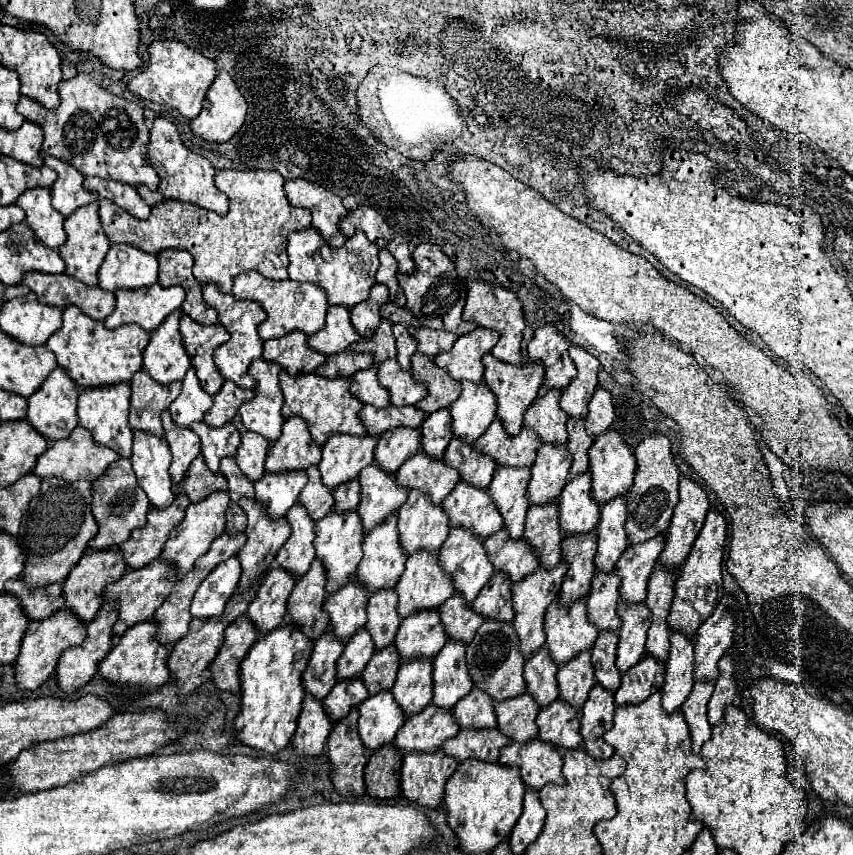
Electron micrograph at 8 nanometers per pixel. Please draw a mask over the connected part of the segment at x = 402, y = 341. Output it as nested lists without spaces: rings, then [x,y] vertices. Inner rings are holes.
[[[393,324],[393,334],[397,338],[397,360],[399,360],[399,366],[409,370],[411,354],[417,350],[417,340],[401,324]]]

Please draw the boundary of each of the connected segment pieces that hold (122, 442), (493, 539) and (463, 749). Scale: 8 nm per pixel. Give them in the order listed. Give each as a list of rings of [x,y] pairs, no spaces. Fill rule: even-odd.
[[[121,382],[121,386],[105,386],[105,390],[81,390],[79,394],[79,424],[85,426],[99,444],[105,444],[117,450],[123,458],[131,456],[133,430],[129,430],[129,382]]]
[[[505,528],[491,534],[485,540],[485,548],[495,570],[507,572],[513,582],[525,578],[539,566],[539,554],[535,554],[535,550],[523,538],[509,538],[509,530]]]
[[[459,730],[457,736],[447,738],[441,746],[445,754],[455,756],[459,762],[467,758],[479,758],[485,762],[497,762],[499,748],[509,744],[509,738],[501,730]]]

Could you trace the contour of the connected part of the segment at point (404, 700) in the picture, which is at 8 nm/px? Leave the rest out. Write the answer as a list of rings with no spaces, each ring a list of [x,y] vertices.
[[[413,658],[401,662],[397,680],[391,688],[405,716],[413,716],[423,710],[433,698],[433,660],[431,658]]]

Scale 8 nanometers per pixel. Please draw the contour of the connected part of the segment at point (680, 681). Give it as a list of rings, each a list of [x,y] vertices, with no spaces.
[[[673,630],[671,634],[671,650],[665,670],[665,684],[663,692],[663,706],[665,710],[677,710],[693,688],[693,646],[695,638],[687,638],[681,630]]]

